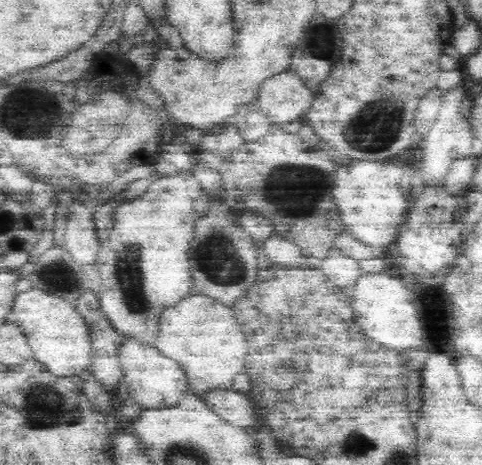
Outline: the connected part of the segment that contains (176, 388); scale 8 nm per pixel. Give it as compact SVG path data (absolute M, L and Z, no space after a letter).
M125 338L119 347L121 361L121 395L124 403L130 403L130 399L136 399L141 408L160 409L174 407L185 395L192 394L189 377L182 371L182 367L162 355L156 347L146 347L132 338Z

